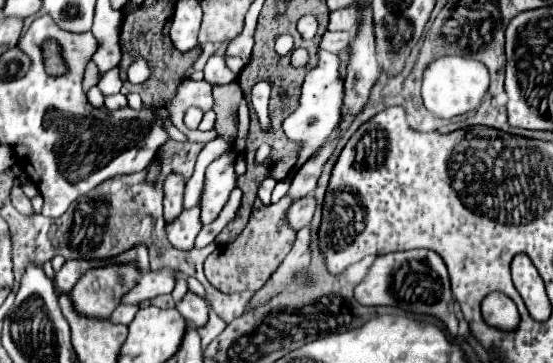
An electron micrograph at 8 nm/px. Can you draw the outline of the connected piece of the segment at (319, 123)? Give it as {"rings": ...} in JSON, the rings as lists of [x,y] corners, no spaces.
{"rings":[[[319,50],[319,64],[317,68],[309,70],[301,88],[299,107],[282,124],[283,131],[289,140],[299,144],[299,160],[297,166],[309,160],[309,156],[315,152],[315,148],[329,136],[333,126],[337,124],[345,100],[345,86],[341,82],[339,74],[339,58],[327,50]]]}

